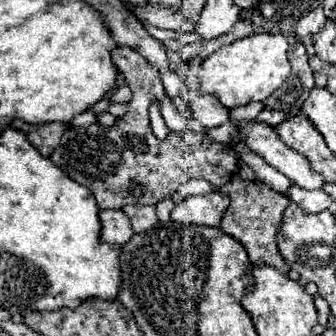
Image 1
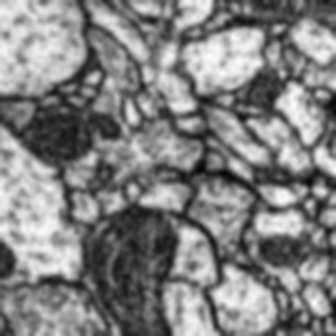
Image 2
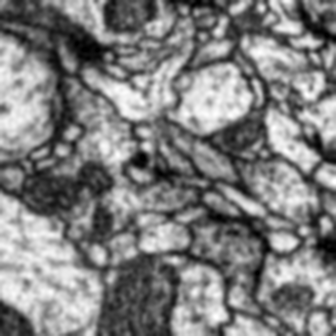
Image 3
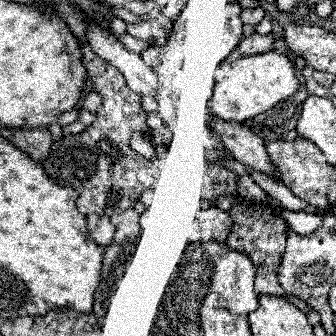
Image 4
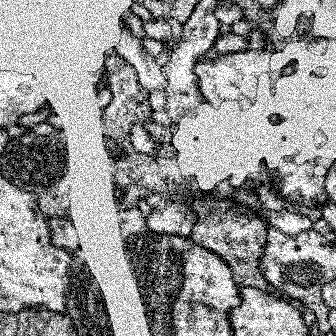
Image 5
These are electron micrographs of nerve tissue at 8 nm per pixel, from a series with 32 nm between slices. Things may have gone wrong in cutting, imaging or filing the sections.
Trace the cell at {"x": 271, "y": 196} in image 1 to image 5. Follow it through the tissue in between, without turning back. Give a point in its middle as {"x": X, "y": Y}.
{"x": 233, "y": 232}

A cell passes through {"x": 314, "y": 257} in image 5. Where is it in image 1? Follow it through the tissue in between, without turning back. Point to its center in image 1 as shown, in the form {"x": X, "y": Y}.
{"x": 308, "y": 242}

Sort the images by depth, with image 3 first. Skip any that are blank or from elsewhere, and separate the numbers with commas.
3, 4, 5, 2, 1

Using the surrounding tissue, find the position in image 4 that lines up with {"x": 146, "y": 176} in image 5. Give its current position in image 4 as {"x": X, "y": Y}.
{"x": 141, "y": 177}

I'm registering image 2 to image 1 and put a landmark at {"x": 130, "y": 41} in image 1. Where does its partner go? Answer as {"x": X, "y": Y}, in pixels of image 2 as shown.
{"x": 108, "y": 24}

